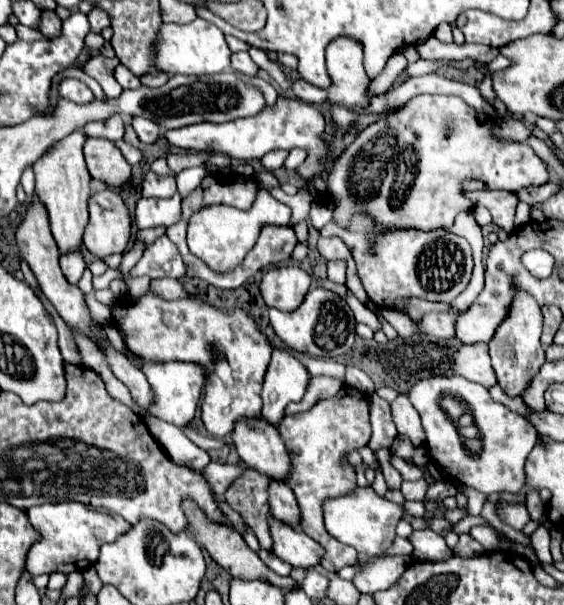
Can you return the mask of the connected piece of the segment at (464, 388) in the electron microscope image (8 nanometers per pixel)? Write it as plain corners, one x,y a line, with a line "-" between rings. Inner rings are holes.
452,375
452,377
440,377
440,379
422,379
416,383
410,393
410,403
414,409
420,413
422,427
426,431
426,449
428,455
444,467
446,475
462,485
470,485
482,493
494,493
494,491
508,491
508,493
518,493
524,483
526,483
526,473
524,473
524,463
532,447
536,445
538,431
530,421
520,417
518,413
510,411
502,403
496,403
488,389
484,389
478,383
472,383
464,377
-
446,395
458,395
468,407
474,417
474,425
480,431
482,447
478,453
472,453
466,445
464,439
460,437
456,425
452,419
446,415
446,411
440,407
440,399

